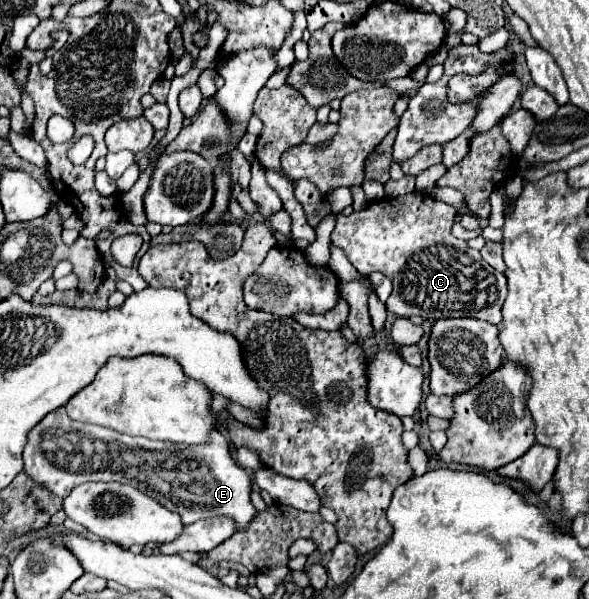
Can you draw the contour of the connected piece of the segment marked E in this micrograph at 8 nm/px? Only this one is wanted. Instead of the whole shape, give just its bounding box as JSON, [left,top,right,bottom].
[24,407,256,529]

